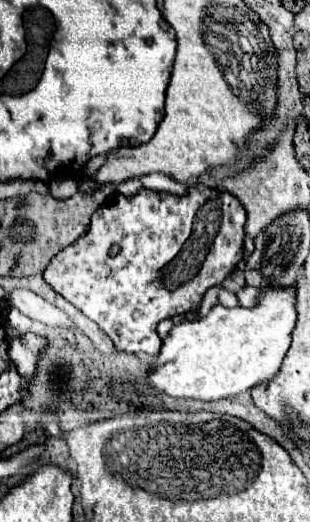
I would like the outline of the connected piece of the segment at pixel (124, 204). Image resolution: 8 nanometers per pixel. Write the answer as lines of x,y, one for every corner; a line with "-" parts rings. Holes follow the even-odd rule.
193,185
187,187
183,197
175,197
171,193
141,187
135,195
115,195
111,205
99,207
91,217
89,231
49,263
45,269
45,281
53,289
59,289
61,297
95,321
113,339
119,351
135,355
147,353
155,357
161,347
157,323
175,315
197,311
203,293
209,287
219,285
233,269
237,269
237,263
243,257
243,239
245,207
231,193
-
113,243
121,245
121,253
115,257
109,255
109,247

